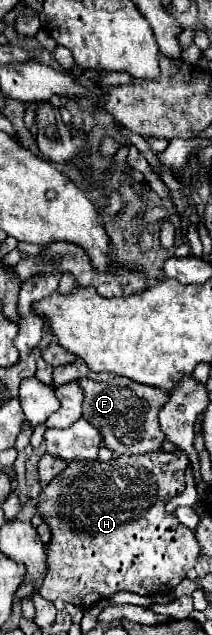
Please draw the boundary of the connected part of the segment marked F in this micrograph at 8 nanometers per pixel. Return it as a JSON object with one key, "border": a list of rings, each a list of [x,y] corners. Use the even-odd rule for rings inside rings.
{"border":[[[114,376],[106,382],[86,378],[80,380],[80,386],[84,390],[82,418],[102,434],[102,446],[116,454],[148,454],[162,446],[166,436],[158,428],[158,412],[168,402],[170,392],[134,384],[134,380],[126,380],[124,376]]]}

